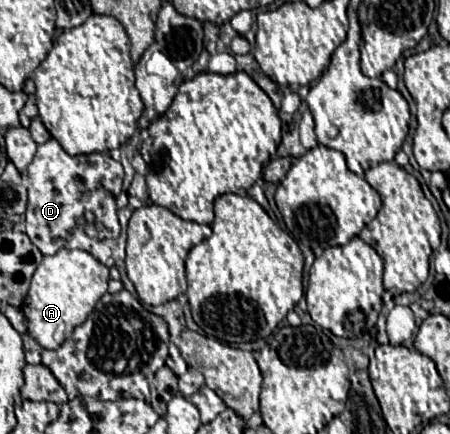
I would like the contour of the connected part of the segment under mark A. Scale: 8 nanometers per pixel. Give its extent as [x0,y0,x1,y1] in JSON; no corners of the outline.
[22,249,108,349]

